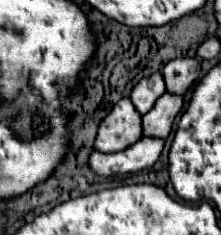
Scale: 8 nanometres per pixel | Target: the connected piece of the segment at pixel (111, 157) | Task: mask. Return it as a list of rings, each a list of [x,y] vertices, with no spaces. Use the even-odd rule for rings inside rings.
[[[144,136],[126,150],[120,152],[92,152],[90,156],[90,168],[96,170],[100,176],[114,176],[114,174],[130,174],[144,168],[150,168],[164,148],[162,138]]]

